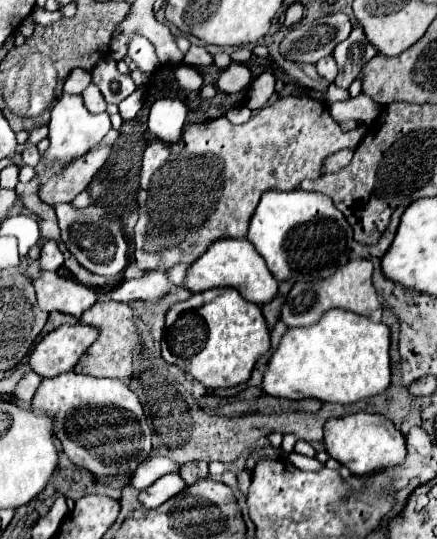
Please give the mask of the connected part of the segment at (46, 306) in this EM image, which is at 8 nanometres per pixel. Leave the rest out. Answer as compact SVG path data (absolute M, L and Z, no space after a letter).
M45 271L41 279L33 281L33 285L37 291L39 307L47 313L61 311L81 317L83 311L87 311L97 301L95 289L73 279L59 277L51 271Z

